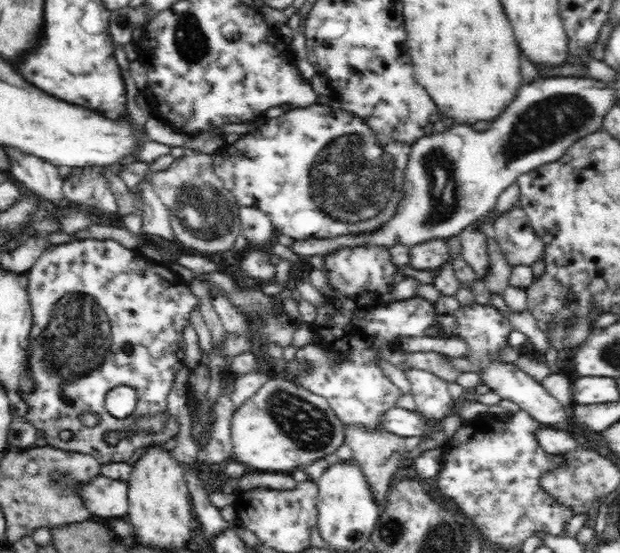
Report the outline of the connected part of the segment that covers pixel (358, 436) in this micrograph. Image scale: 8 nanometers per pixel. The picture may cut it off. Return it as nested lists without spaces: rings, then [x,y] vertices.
[[[354,427],[344,432],[344,442],[351,448],[352,458],[356,459],[362,466],[362,472],[367,476],[367,480],[371,484],[371,490],[373,490],[374,499],[376,499],[378,505],[384,507],[385,498],[390,490],[394,473],[400,466],[400,460],[404,460],[406,452],[416,448],[420,441],[419,436],[398,438],[398,435],[384,429],[380,430],[380,432],[373,432],[373,430]]]

